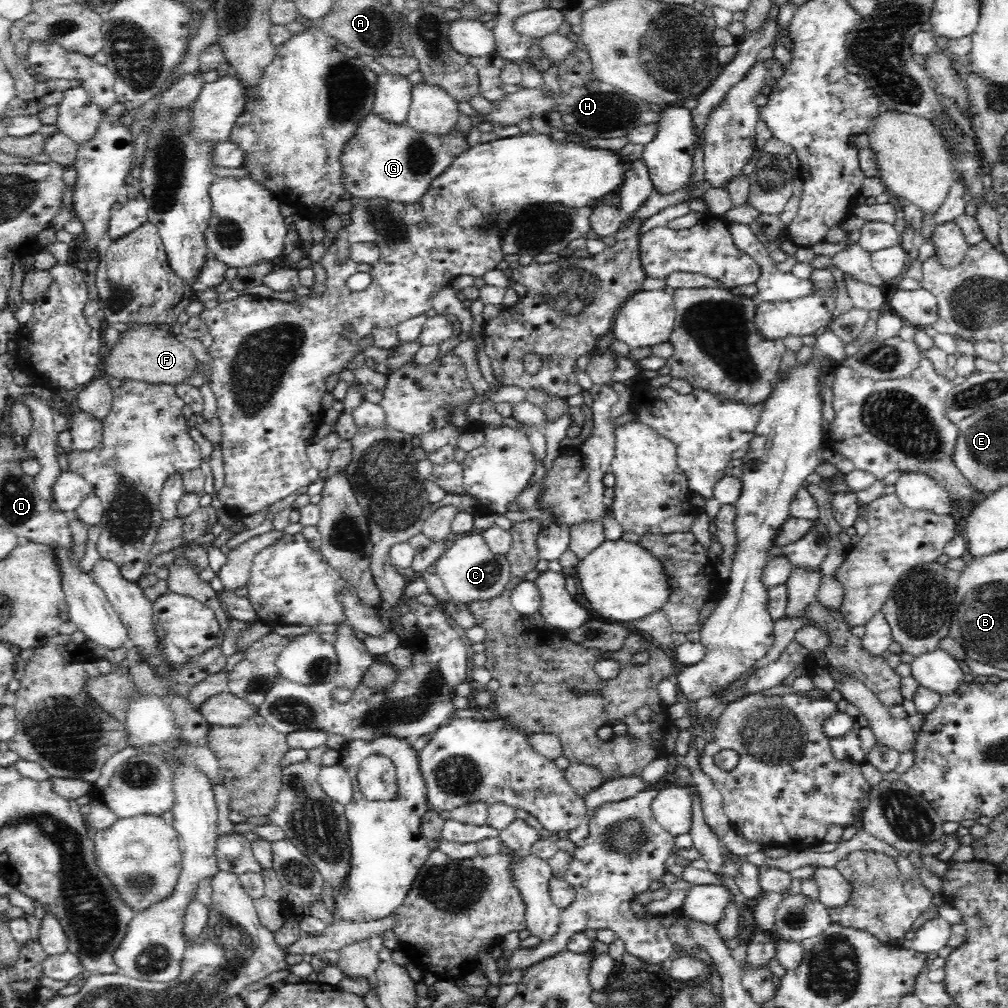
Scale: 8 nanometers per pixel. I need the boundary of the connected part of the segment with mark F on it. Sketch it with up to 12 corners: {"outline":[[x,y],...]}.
{"outline":[[134,324],[110,349],[110,378],[175,386],[199,366],[156,325]]}

